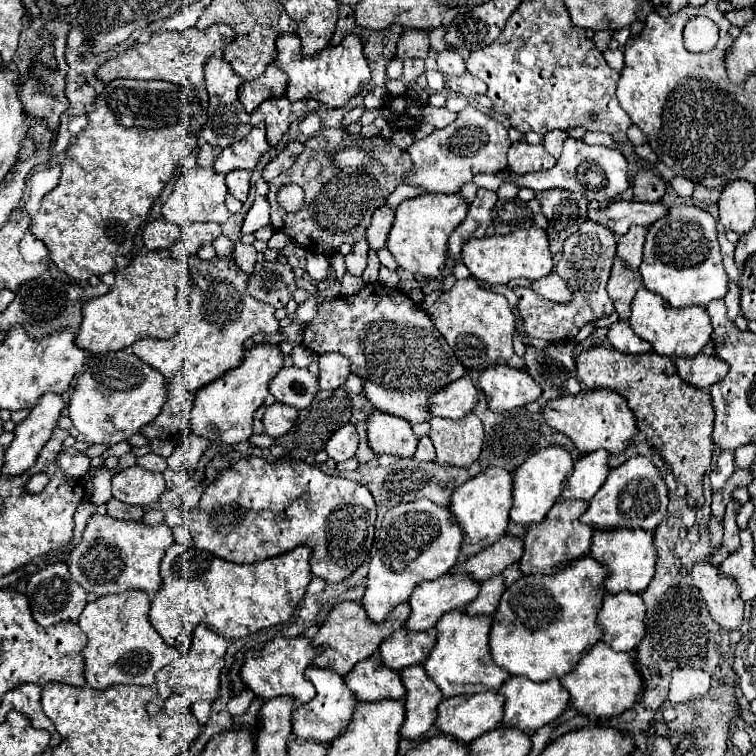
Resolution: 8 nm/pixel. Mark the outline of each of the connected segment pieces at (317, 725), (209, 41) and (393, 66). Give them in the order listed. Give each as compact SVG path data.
M309 667L305 671L305 679L311 681L317 689L317 695L305 703L305 705L299 705L295 707L291 719L293 719L293 731L291 735L295 739L301 739L301 741L307 741L307 739L315 739L319 743L331 743L345 727L347 723L351 721L351 713L355 709L355 697L351 693L351 689L345 685L343 677L337 675L335 671L331 669L317 669L317 667Z
M217 23L211 25L203 31L189 27L185 31L165 31L161 35L153 35L149 43L145 45L135 45L127 49L123 55L117 59L107 61L105 65L99 67L95 73L97 79L101 81L113 81L117 77L127 77L127 79L161 79L161 81L171 81L171 83L191 83L191 85L205 85L203 81L203 65L205 61L215 55L221 57L223 45L231 43L235 39L233 29L227 23Z
M391 59L389 61L389 67L387 67L387 79L389 81L395 81L395 79L401 79L401 73L403 73L403 61L401 59Z

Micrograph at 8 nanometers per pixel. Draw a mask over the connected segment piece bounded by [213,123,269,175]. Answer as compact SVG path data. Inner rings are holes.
M259 123L251 129L251 133L245 139L241 139L239 143L233 143L231 147L225 147L221 151L221 155L215 157L213 169L223 175L227 175L229 171L235 171L235 169L253 171L257 159L267 149L269 149L269 143L265 139L265 127L263 127L263 123Z

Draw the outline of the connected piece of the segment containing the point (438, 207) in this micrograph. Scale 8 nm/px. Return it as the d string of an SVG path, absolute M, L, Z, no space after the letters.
M423 193L413 199L405 199L397 211L395 221L387 237L387 249L391 251L397 265L413 275L439 277L445 259L447 259L447 239L453 229L467 217L467 201L461 195L441 195L441 193Z

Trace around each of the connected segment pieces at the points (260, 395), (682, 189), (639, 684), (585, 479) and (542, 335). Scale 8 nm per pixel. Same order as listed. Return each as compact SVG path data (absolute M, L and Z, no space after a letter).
M255 343L253 347L249 347L241 365L229 369L225 375L197 391L195 405L191 409L191 431L211 441L221 441L221 451L229 453L231 445L245 441L253 433L253 413L263 405L263 399L269 395L269 383L277 375L277 371L281 371L281 367L283 353L279 345Z
M675 177L669 185L671 185L673 191L675 191L677 195L681 195L681 197L693 195L693 187L695 187L695 185L693 185L689 179L685 179L685 177Z
M599 641L577 665L573 673L563 675L559 679L563 689L571 695L571 705L581 715L595 715L595 717L615 717L623 711L631 709L633 703L639 699L643 689L643 679L635 669L635 661L631 653L613 651L607 643Z
M599 449L575 461L573 473L567 479L561 497L567 501L573 501L573 499L591 501L591 497L599 491L599 487L607 479L607 473L609 473L607 459L609 459L607 451Z
M587 219L579 231L575 231L565 243L563 243L563 253L561 259L555 267L557 275L561 275L567 283L571 283L571 291L573 291L573 301L567 305L561 303L553 303L549 299L543 299L541 295L535 295L535 291L525 289L525 287L513 287L515 295L519 297L519 309L523 315L523 325L525 325L525 333L529 337L537 337L537 339L545 339L545 341L567 341L573 339L579 329L587 323L591 323L593 319L601 317L601 315L611 315L613 309L613 301L609 299L605 285L609 279L609 271L615 259L615 235L613 231L607 231L607 227L603 227L601 223L595 223L591 219Z

